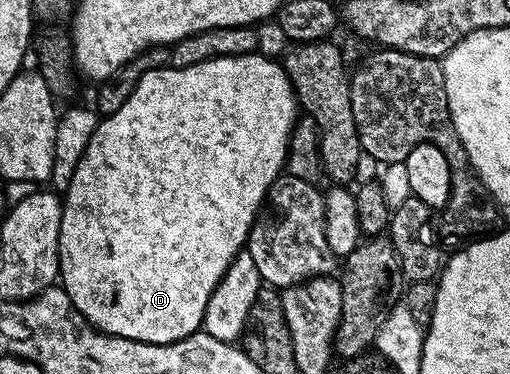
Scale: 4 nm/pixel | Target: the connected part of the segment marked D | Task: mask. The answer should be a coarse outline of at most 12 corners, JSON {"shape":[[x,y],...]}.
{"shape":[[253,52],[146,71],[62,198],[58,282],[170,344],[285,169]]}

